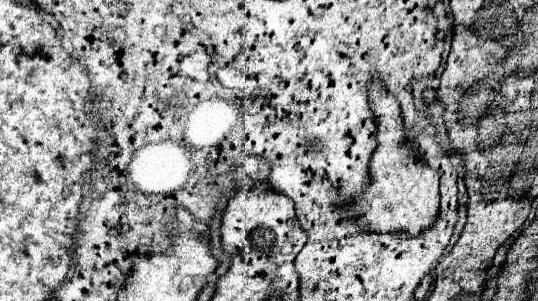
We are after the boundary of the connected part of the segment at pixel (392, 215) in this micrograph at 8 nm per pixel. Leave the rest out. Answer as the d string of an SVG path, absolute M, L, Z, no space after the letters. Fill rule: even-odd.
M380 80L368 84L368 100L374 112L374 122L378 128L376 150L370 160L370 186L352 198L352 208L348 216L358 218L358 226L364 232L392 234L402 232L404 236L420 236L426 232L440 214L440 174L424 164L420 152L412 150L406 142L406 130L402 126L402 110L396 96L392 96Z

